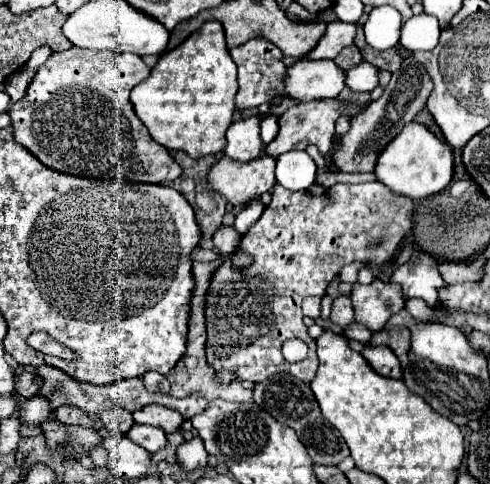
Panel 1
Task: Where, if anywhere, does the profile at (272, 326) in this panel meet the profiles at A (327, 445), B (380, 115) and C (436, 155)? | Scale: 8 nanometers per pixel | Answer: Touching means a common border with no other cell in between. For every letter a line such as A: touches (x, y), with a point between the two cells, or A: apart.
A: touches (284, 372)
B: touches (352, 183)
C: touches (394, 192)

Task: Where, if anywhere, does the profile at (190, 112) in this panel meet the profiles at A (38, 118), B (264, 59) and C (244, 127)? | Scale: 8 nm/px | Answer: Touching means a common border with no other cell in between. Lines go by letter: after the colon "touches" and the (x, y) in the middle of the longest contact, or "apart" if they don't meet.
A: touches (142, 121)
B: touches (236, 78)
C: touches (225, 135)

